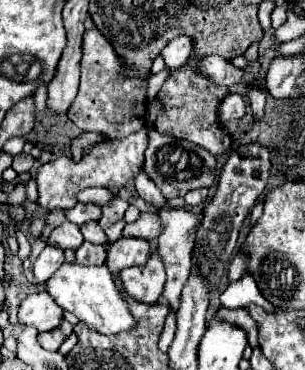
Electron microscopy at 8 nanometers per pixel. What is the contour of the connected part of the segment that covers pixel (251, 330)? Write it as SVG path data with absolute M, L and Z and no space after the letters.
M221 306L218 309L217 315L223 321L229 321L229 323L241 323L241 327L245 327L245 331L249 333L249 345L251 347L259 347L259 329L257 329L257 323L253 321L253 317L249 315L245 308L227 309Z

